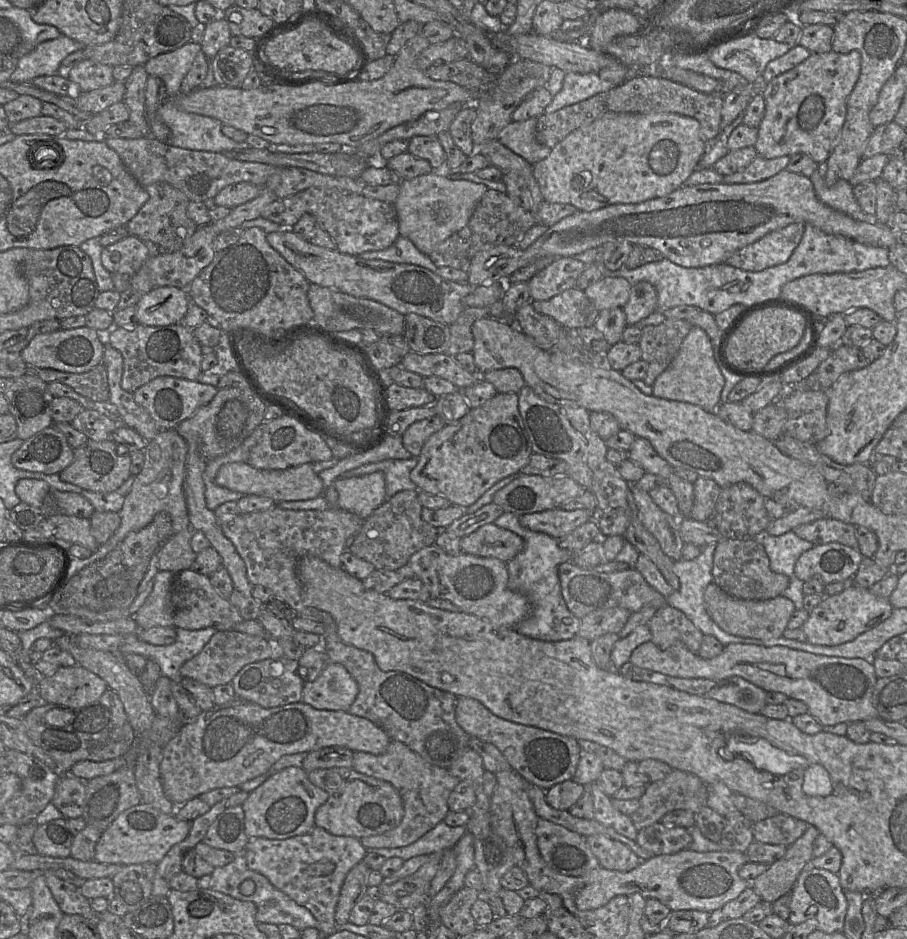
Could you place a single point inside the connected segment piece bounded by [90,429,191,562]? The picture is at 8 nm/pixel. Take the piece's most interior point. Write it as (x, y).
(159, 487)

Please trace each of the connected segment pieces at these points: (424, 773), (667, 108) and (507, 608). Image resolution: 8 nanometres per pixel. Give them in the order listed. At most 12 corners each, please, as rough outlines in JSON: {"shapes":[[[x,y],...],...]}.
{"shapes":[[[397,740],[380,755],[354,751],[352,768],[390,783],[400,824],[360,839],[399,848],[444,820],[461,781]],[[636,76],[537,118],[553,148],[608,112],[696,119],[708,144],[723,97],[661,77]],[[434,543],[408,565],[431,598],[515,629],[529,599],[507,565]]]}

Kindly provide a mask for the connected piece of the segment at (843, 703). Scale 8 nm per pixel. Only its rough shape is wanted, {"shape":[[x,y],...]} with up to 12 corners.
{"shape":[[650,640],[629,661],[681,678],[742,677],[822,726],[879,717],[870,659],[728,644],[704,659]]}

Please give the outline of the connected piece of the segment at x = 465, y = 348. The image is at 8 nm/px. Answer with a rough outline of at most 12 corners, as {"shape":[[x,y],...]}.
{"shape":[[466,307],[449,325],[447,353],[472,352],[473,323],[489,316],[488,307]]}

